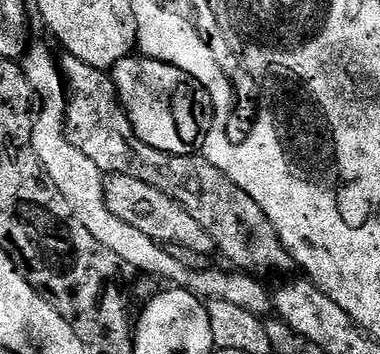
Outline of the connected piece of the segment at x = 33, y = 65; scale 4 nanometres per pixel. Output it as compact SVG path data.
M33 45L22 59L22 69L26 80L32 85L36 105L32 119L32 147L50 180L54 180L58 192L66 196L78 220L86 224L86 232L90 232L90 236L94 236L98 244L110 248L110 252L114 252L114 256L118 256L125 267L133 266L134 269L141 270L144 273L141 275L151 276L153 279L165 278L168 281L165 283L189 290L204 300L227 300L237 308L246 308L246 312L251 314L267 315L270 310L270 292L260 284L259 277L247 272L233 272L231 269L186 268L186 264L182 264L175 253L169 252L161 243L150 240L150 236L138 232L138 228L130 228L126 220L118 220L118 216L110 212L104 199L105 175L96 167L94 160L82 156L82 152L78 152L78 148L70 144L64 131L64 113L68 111L68 100L61 67L52 59L52 54L46 47L35 46Z

